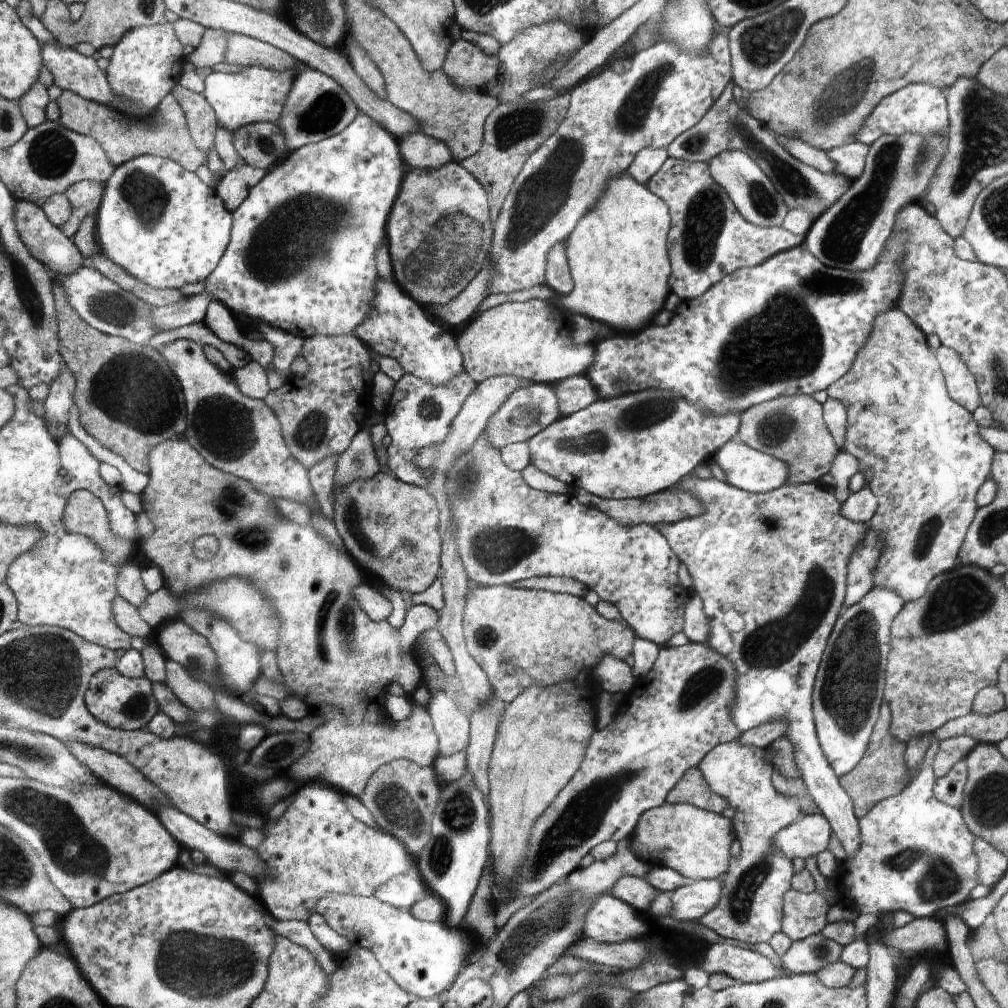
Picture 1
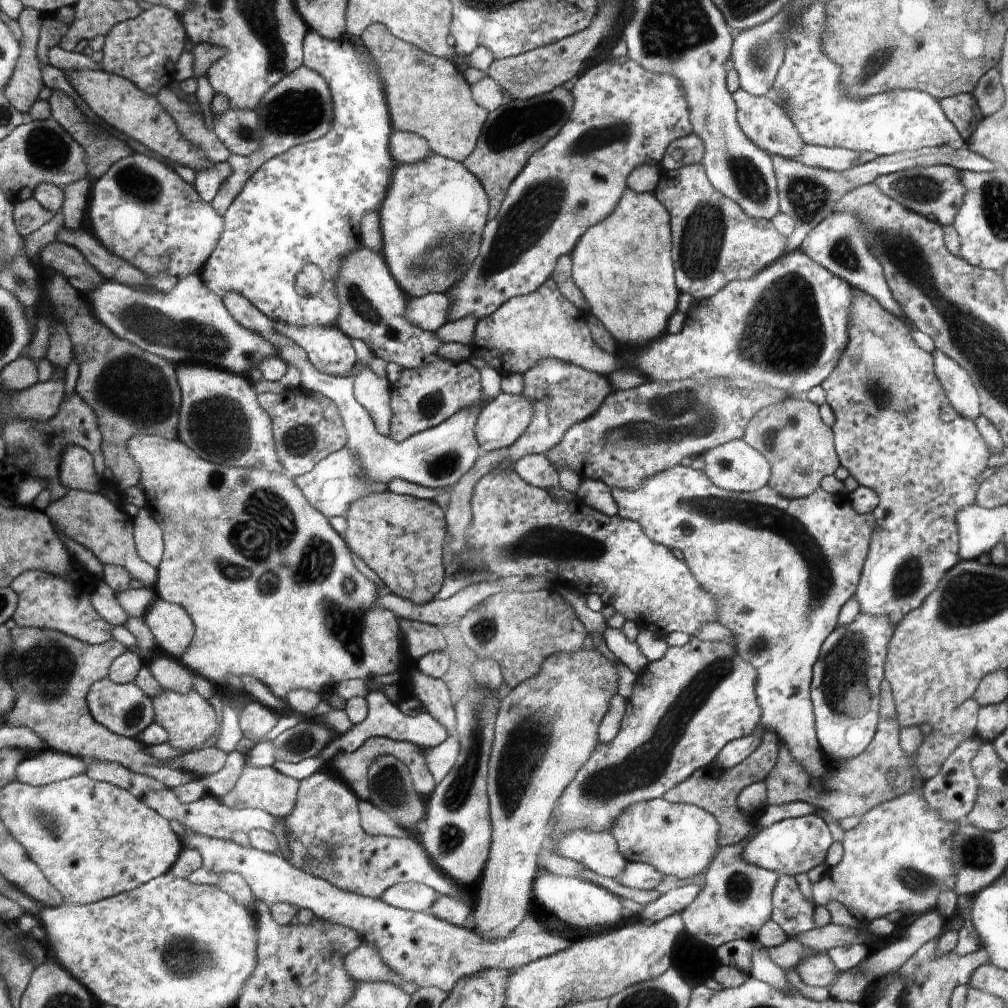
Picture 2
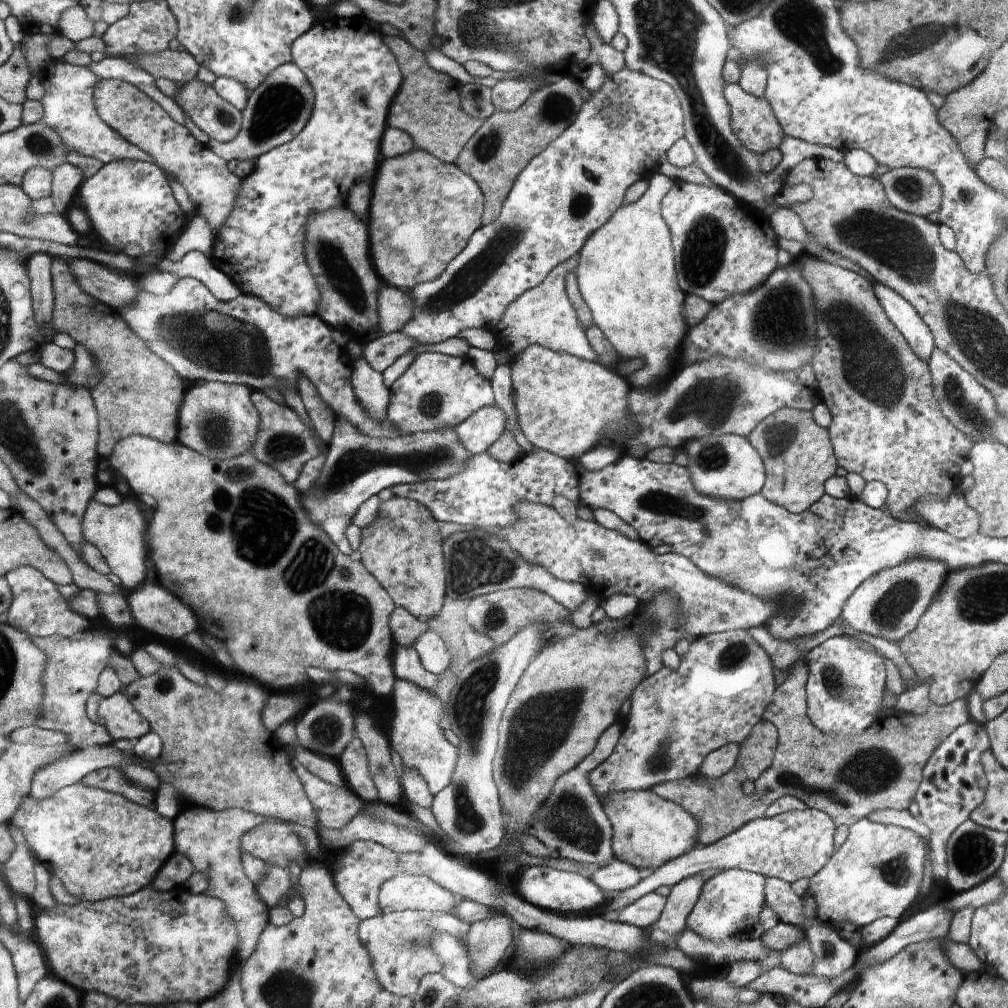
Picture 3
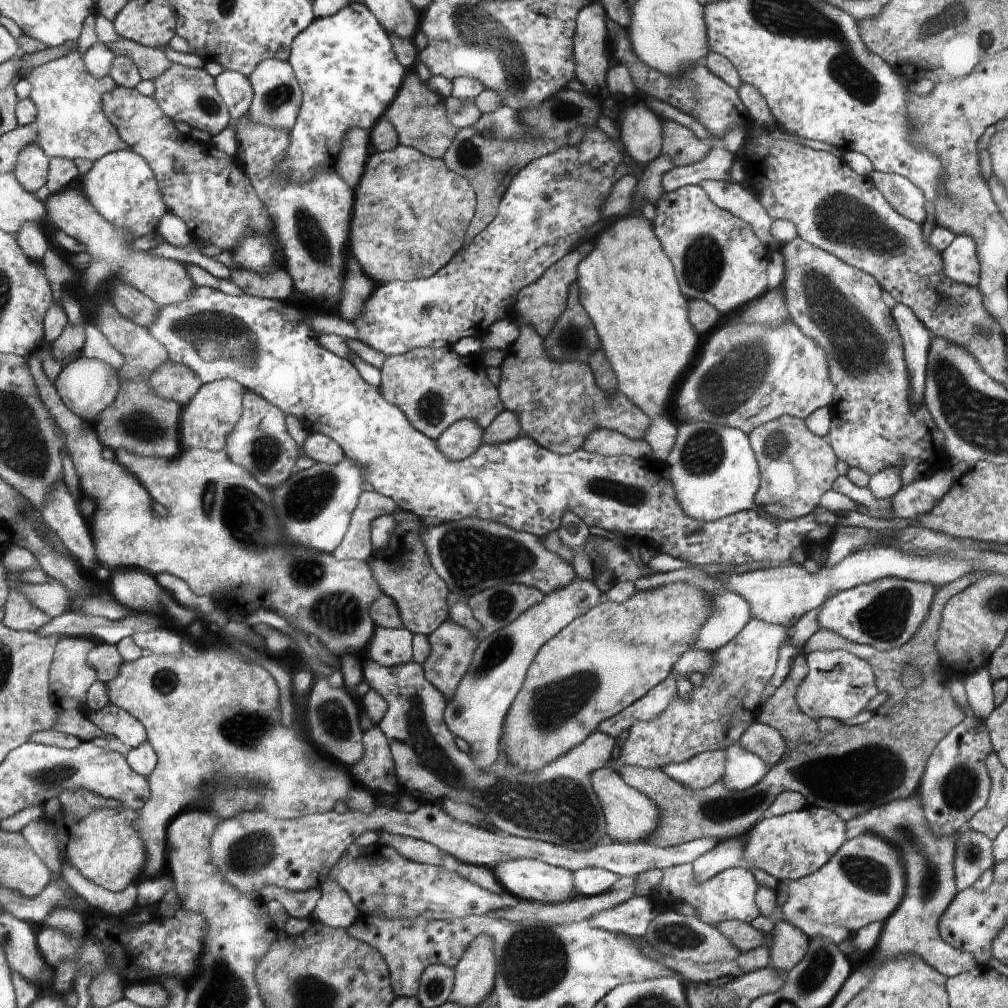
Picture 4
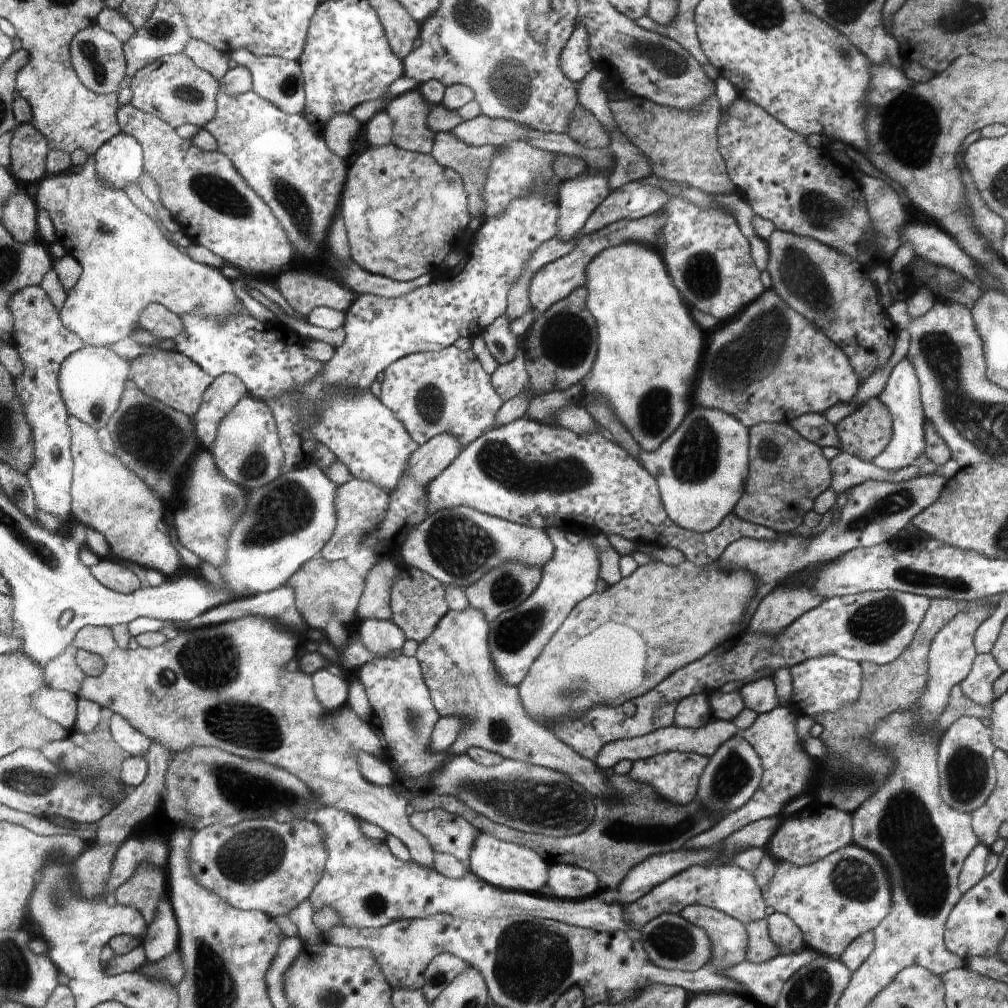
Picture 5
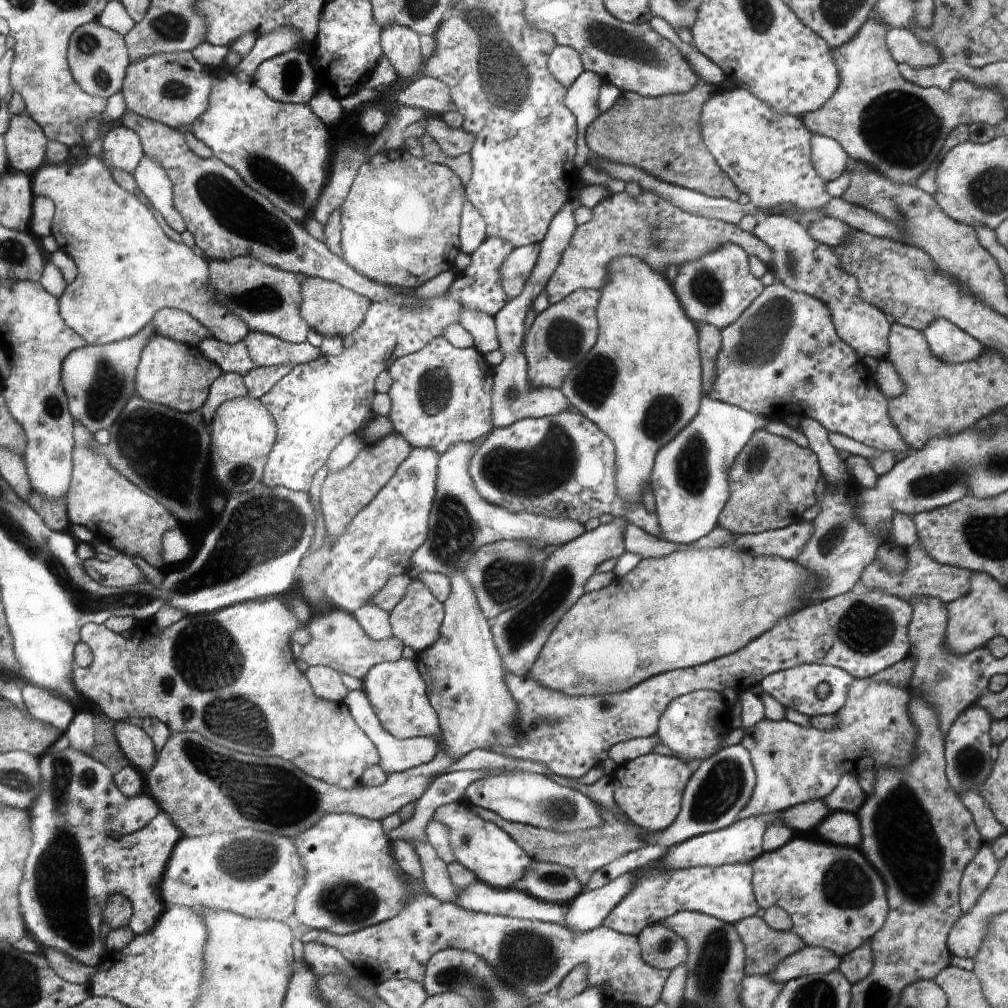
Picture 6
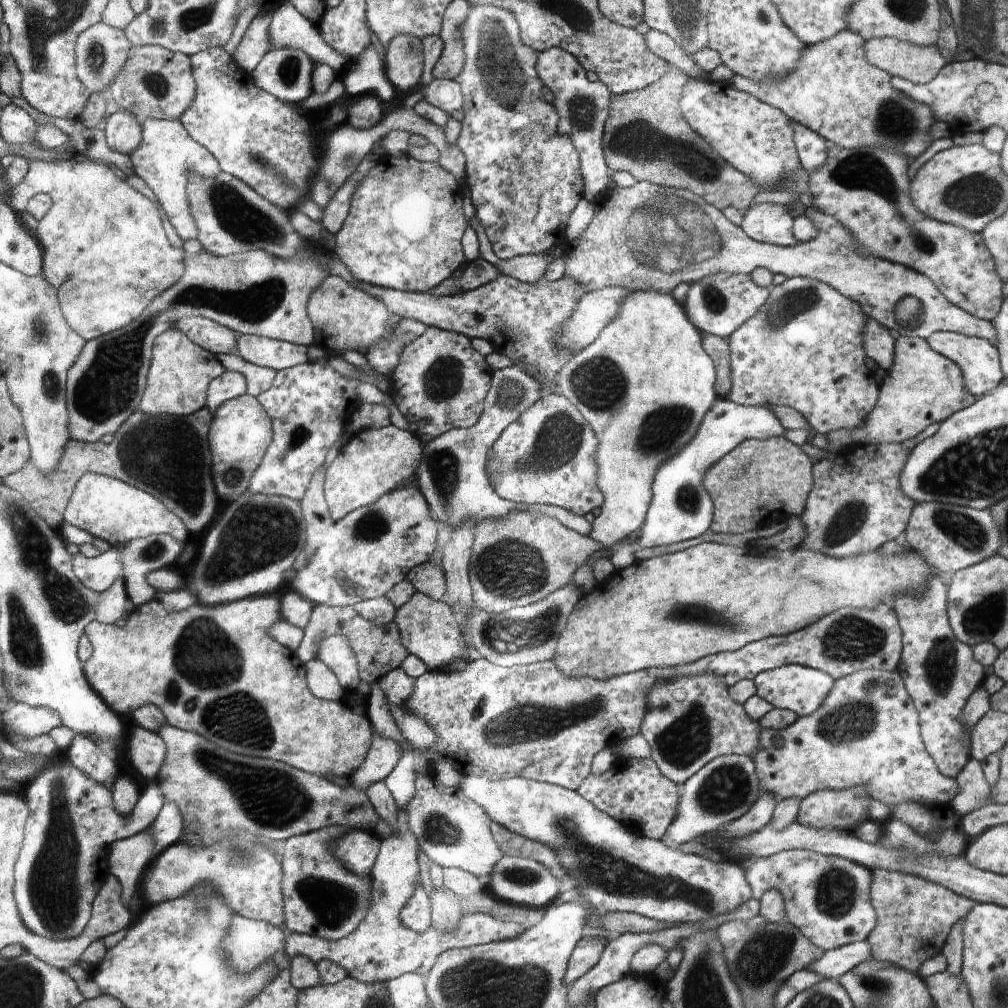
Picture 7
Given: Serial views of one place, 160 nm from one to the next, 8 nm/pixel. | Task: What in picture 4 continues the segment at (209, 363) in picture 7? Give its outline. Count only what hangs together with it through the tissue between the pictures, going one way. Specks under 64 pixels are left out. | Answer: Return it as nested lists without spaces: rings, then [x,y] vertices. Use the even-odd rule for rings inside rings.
[[[172,360],[154,373],[151,383],[161,397],[177,400],[182,404],[190,403],[203,386],[199,376],[191,368]]]

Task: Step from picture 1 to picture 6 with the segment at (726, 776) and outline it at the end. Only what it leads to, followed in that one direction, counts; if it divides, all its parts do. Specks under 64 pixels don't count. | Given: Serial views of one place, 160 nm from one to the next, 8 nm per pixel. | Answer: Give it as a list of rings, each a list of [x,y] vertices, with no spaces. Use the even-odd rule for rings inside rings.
[[[650,861],[630,872],[637,878],[635,886],[604,919],[602,926],[638,937],[652,923],[664,921],[682,911],[696,911],[727,923],[738,923],[739,920],[753,917],[759,909],[755,892],[752,892],[752,869],[748,863],[738,863],[672,871],[664,869],[660,862]]]

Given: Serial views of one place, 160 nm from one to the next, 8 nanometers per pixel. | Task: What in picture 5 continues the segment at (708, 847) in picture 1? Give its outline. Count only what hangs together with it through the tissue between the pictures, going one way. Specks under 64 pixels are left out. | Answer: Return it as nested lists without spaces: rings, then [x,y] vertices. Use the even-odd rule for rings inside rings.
[[[469,606],[466,610],[455,611],[451,610],[443,616],[442,622],[438,624],[435,628],[433,634],[424,642],[419,643],[415,657],[419,660],[419,663],[422,665],[423,679],[427,683],[427,687],[430,689],[431,699],[434,701],[435,707],[439,711],[439,715],[443,718],[445,716],[454,716],[463,718],[463,730],[460,731],[458,738],[454,743],[448,748],[448,751],[451,755],[454,753],[462,754],[465,753],[470,747],[480,747],[494,754],[498,753],[504,759],[514,759],[517,761],[522,761],[528,764],[540,765],[546,767],[547,769],[552,769],[564,774],[567,774],[573,781],[576,781],[582,785],[589,793],[594,797],[608,797],[611,792],[611,786],[607,783],[609,771],[601,770],[596,766],[594,762],[590,759],[584,758],[580,753],[577,753],[570,745],[563,743],[552,731],[548,730],[544,725],[537,723],[522,706],[522,701],[519,699],[517,687],[509,687],[504,685],[496,674],[492,657],[490,656],[489,644],[488,644],[488,633],[490,627],[487,620],[484,618],[483,612],[481,610],[475,609],[472,606]]]

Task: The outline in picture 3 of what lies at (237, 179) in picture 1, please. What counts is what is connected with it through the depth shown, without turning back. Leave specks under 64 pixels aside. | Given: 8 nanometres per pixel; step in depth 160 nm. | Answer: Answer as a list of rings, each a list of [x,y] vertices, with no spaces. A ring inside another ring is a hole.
[[[285,62],[284,66],[276,67],[276,72],[249,92],[249,97],[242,111],[242,128],[235,139],[224,143],[210,139],[206,145],[220,157],[228,162],[234,160],[256,160],[264,153],[279,147],[295,138],[307,126],[311,119],[312,111],[315,111],[315,89],[307,75],[295,65],[294,62]],[[194,213],[182,238],[165,254],[165,263],[175,265],[190,252],[204,253],[209,258],[215,237],[206,217]]]

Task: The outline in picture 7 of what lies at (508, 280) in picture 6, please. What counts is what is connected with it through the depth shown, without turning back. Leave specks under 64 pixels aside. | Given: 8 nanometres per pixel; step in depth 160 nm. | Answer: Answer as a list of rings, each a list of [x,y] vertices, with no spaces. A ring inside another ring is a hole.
[[[479,257],[474,261],[466,261],[460,276],[453,275],[444,280],[444,283],[441,283],[439,287],[430,291],[430,296],[450,296],[450,294],[472,291],[494,281],[499,273],[498,268],[492,266],[484,258]]]

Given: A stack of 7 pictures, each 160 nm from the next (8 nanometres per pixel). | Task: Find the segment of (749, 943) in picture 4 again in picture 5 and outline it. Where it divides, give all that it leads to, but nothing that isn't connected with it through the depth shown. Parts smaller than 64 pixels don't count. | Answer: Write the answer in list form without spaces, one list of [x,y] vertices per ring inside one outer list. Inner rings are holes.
[[[697,904],[684,907],[679,915],[709,934],[713,950],[710,968],[720,972],[745,960],[747,932],[738,919],[721,910]]]

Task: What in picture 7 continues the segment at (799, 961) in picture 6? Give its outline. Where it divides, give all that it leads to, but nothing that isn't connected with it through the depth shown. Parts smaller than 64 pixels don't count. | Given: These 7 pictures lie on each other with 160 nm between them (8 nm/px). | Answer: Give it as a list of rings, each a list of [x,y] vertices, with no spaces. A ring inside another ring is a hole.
[[[867,940],[857,941],[856,943],[846,944],[838,949],[829,949],[824,952],[824,956],[813,962],[807,970],[818,974],[822,979],[831,979],[833,982],[847,975],[871,957],[871,945]]]

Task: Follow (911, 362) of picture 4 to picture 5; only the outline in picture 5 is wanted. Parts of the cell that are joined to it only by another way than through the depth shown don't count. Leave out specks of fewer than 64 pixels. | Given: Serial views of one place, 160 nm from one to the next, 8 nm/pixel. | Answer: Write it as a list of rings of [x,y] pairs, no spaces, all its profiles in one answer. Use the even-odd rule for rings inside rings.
[[[904,357],[895,364],[886,380],[884,390],[878,397],[885,402],[891,412],[894,420],[894,436],[887,444],[886,450],[871,462],[888,472],[896,472],[910,466],[922,452],[925,452],[925,421],[927,418],[921,403],[919,380],[910,359]]]

